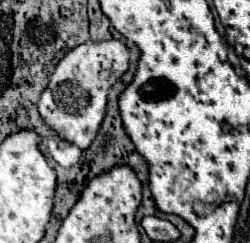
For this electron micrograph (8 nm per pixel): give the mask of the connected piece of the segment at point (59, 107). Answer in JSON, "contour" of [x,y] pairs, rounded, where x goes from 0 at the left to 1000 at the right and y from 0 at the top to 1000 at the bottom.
{"contour":[[[484,165],[340,173],[244,239],[196,313],[196,354],[164,387],[156,461],[172,494],[260,576],[324,617],[356,609],[428,461],[428,387],[444,354],[516,288],[524,214]]]}

